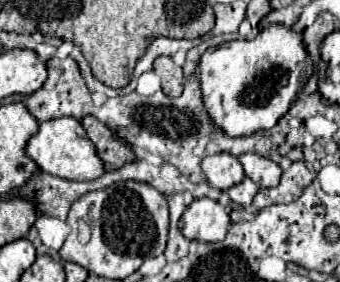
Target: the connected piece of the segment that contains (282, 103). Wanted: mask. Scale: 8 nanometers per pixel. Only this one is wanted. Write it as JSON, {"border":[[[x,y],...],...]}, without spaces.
{"border":[[[271,24],[259,32],[255,40],[233,40],[209,48],[199,60],[203,106],[215,128],[231,138],[273,128],[289,110],[311,74],[313,62],[301,34],[281,24]]]}

